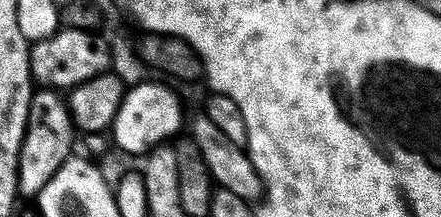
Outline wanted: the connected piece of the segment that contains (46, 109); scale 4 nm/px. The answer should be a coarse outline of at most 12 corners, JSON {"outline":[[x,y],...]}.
{"outline":[[53,88],[31,96],[17,192],[37,198],[76,130]]}

